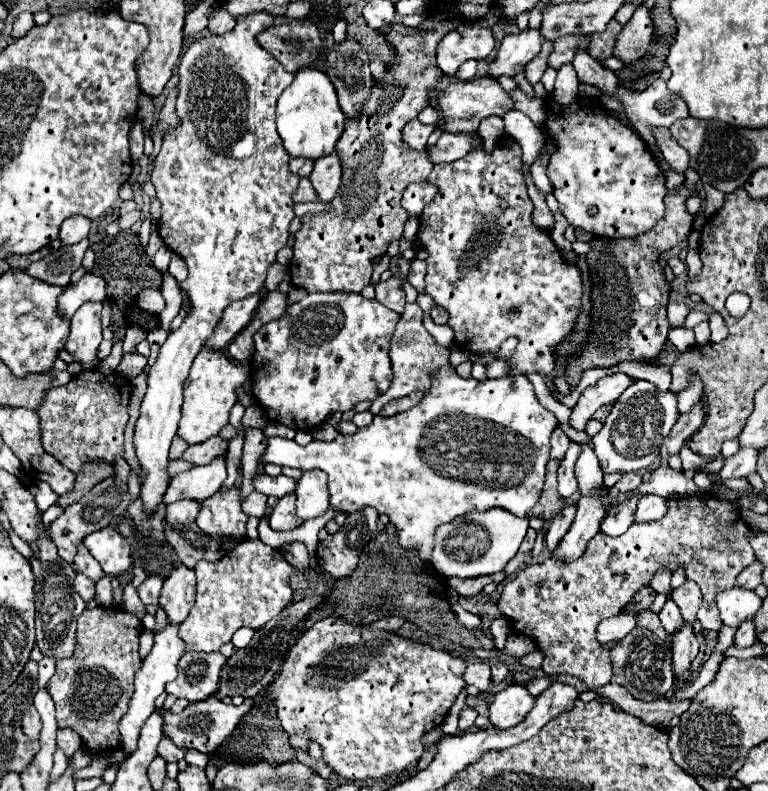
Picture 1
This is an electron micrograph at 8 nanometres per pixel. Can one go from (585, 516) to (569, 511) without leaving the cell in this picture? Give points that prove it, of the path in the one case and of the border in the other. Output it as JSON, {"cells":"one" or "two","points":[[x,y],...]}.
{"cells":"two","points":[[551,553],[553,549],[556,549],[564,534],[570,529],[576,515],[577,505]]}

